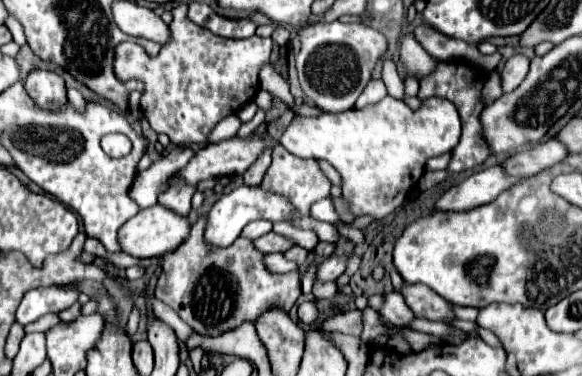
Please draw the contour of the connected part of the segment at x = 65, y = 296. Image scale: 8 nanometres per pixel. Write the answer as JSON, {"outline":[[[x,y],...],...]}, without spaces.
{"outline":[[[38,287],[24,295],[18,311],[16,311],[16,323],[22,327],[28,323],[34,323],[42,315],[58,313],[70,305],[74,305],[78,299],[78,291],[66,291],[62,287]]]}

